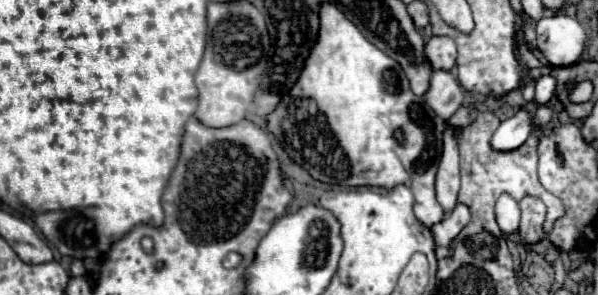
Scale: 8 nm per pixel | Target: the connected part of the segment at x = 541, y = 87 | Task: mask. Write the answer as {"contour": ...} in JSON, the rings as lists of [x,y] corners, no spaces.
{"contour":[[[541,76],[535,84],[535,100],[539,104],[547,104],[555,92],[555,86],[557,86],[557,82],[553,76]]]}

